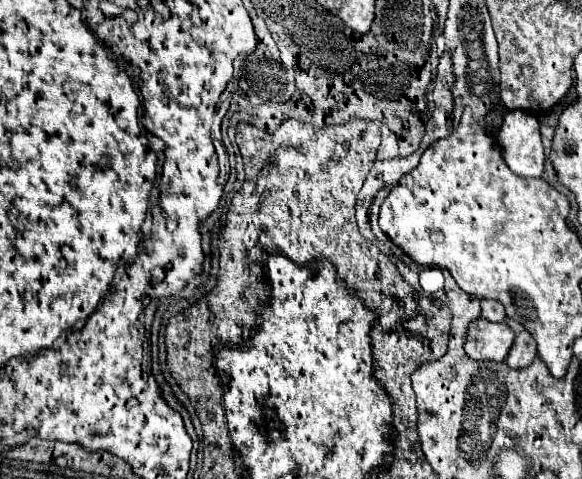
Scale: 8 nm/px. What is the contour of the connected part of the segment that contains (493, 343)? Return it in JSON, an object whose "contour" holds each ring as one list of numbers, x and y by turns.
{"contour":[[476,318,468,326,464,350,472,360,504,362,512,342,514,332,506,322,490,322,486,318]]}

